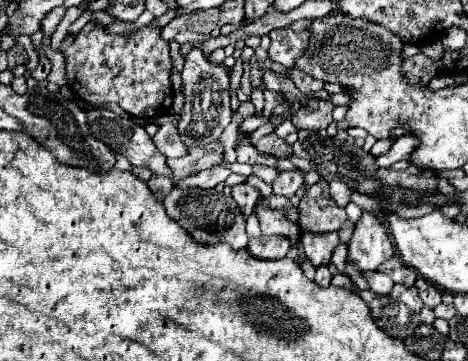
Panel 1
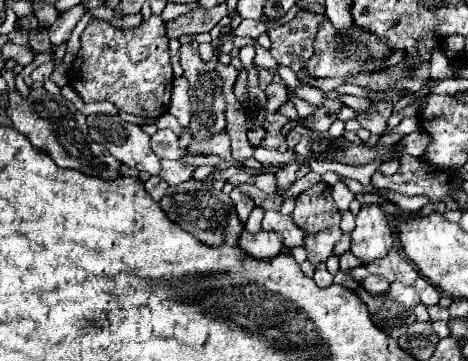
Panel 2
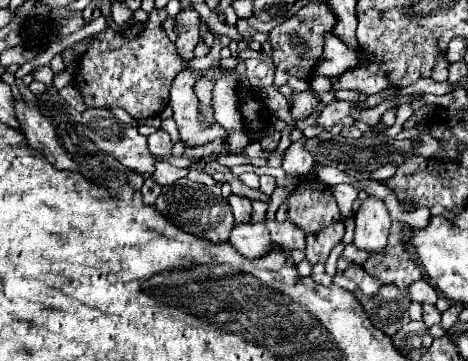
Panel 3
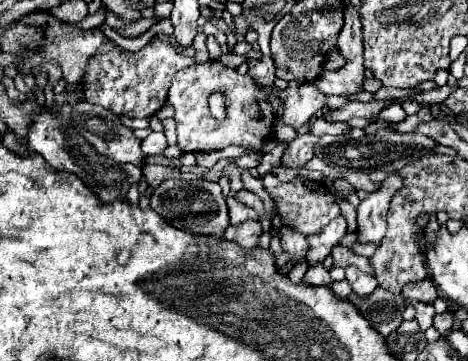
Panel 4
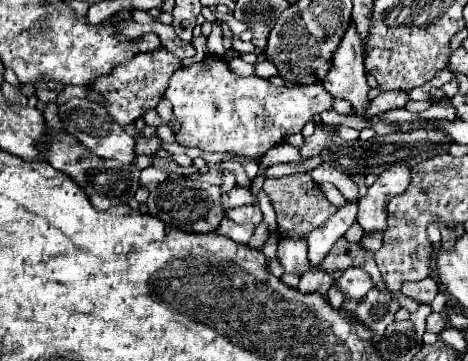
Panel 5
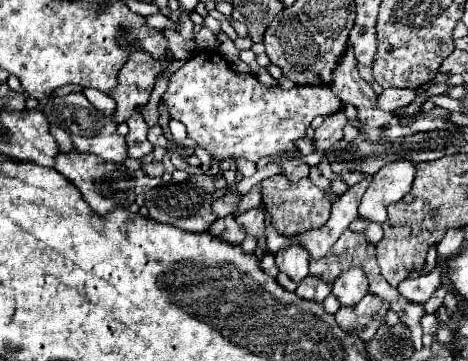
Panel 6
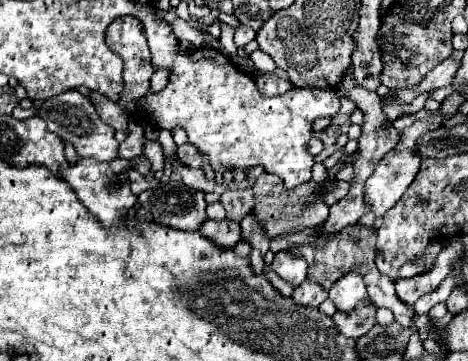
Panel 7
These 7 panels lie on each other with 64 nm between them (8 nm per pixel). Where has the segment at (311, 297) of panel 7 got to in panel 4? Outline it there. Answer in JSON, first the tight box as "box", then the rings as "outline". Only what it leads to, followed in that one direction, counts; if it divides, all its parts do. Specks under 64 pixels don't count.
{"box":[304,264,332,286],"outline":[[[314,264],[314,266],[308,268],[308,272],[304,276],[304,282],[316,284],[316,286],[330,286],[332,278],[330,278],[330,272],[322,264]]]}

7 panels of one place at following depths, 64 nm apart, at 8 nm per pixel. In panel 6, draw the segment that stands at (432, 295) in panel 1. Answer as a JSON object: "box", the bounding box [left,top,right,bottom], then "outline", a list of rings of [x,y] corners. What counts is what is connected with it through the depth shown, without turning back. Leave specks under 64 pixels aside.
{"box":[398,266,442,304],"outline":[[[436,266],[428,274],[404,280],[404,284],[398,286],[398,292],[402,296],[406,296],[406,300],[410,300],[410,302],[424,304],[440,288],[440,284],[442,284],[442,266]]]}

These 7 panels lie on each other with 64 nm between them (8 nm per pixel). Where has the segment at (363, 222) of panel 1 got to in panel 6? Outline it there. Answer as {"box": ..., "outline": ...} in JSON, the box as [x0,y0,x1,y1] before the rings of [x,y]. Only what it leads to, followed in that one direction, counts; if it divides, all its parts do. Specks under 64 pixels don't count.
{"box":[358,160,416,224],"outline":[[[398,160],[380,168],[362,196],[358,208],[360,220],[384,224],[388,204],[402,200],[402,196],[410,192],[414,174],[416,174],[416,164],[408,160]]]}

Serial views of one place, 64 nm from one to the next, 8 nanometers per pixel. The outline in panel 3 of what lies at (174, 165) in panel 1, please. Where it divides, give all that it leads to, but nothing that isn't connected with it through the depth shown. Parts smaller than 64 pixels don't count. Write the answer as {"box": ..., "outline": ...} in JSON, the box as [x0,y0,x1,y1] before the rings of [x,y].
{"box":[152,162,190,184],"outline":[[[158,162],[152,178],[156,178],[158,184],[176,184],[180,178],[186,178],[188,172],[190,172],[188,168],[176,168],[168,162]]]}

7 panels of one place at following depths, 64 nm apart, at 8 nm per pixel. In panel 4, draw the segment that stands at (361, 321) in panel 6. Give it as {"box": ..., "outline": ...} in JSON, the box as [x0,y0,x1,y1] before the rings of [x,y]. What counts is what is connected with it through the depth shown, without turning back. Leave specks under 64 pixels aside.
{"box":[348,288,406,336],"outline":[[[376,288],[370,296],[356,296],[352,292],[348,300],[360,308],[372,328],[376,328],[382,336],[388,336],[388,332],[394,332],[404,322],[402,312],[406,308],[406,300],[402,294]]]}

